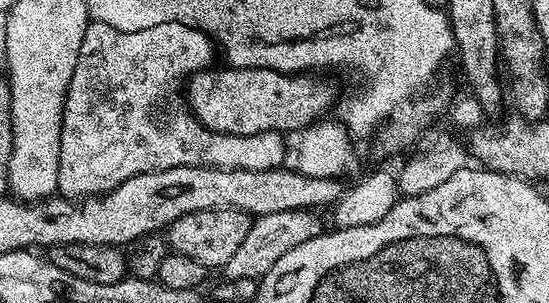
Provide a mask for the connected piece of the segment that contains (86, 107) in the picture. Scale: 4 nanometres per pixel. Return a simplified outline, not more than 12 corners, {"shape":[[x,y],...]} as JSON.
{"shape":[[90,21],[58,191],[176,166],[281,170],[284,133],[214,134],[183,83],[213,39]]}

